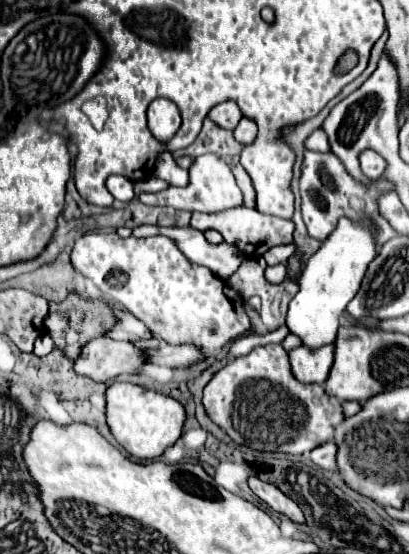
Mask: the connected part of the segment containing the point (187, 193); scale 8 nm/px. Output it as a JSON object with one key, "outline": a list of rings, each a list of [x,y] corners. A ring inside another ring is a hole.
{"outline":[[[201,155],[195,157],[191,167],[189,167],[189,185],[187,187],[169,187],[165,191],[155,193],[141,193],[139,201],[145,205],[171,205],[175,209],[185,209],[185,211],[203,211],[203,213],[217,213],[217,211],[225,211],[231,207],[239,207],[243,197],[241,191],[235,183],[233,173],[229,171],[229,165],[219,159],[217,155]]]}

